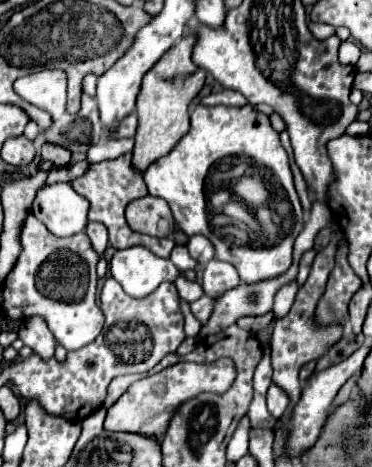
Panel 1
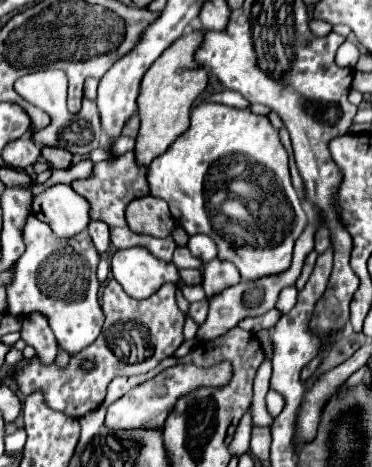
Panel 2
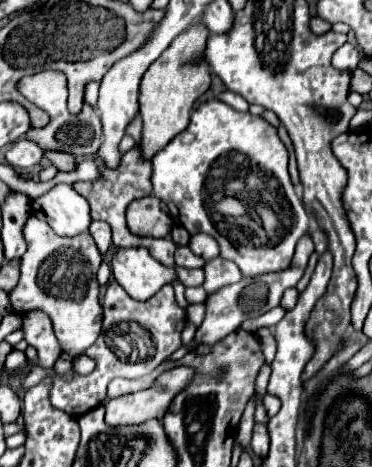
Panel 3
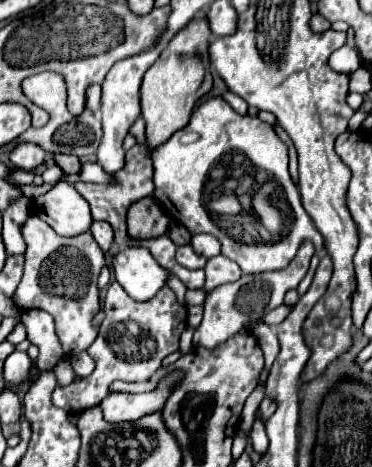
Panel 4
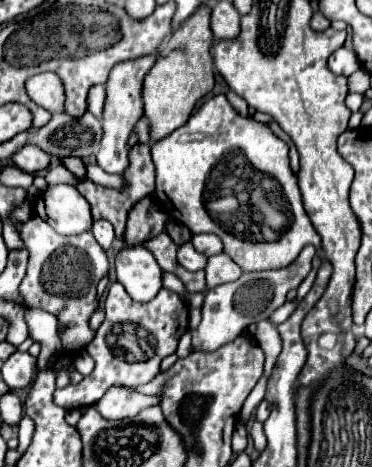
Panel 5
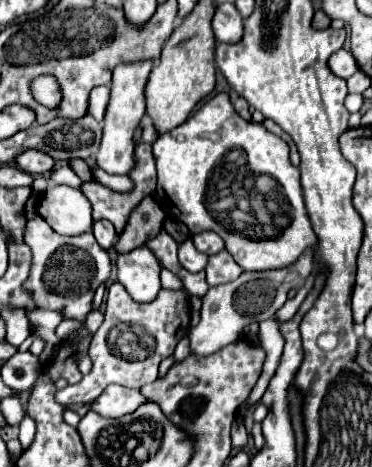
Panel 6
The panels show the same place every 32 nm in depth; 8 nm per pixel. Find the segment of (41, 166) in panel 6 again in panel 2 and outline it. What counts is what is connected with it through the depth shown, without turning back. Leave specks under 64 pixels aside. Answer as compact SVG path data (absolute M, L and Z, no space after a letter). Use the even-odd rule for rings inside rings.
M24 136L20 140L14 140L12 144L6 144L6 148L2 150L4 162L8 166L20 168L20 170L34 166L40 160L40 156L42 156L40 148L28 136Z

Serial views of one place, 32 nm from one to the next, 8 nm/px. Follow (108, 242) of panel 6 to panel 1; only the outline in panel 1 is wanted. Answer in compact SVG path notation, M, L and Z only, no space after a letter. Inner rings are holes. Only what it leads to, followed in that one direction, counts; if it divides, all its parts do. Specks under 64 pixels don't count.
M88 222L86 234L90 236L90 242L92 242L94 250L98 254L104 254L104 250L108 248L108 230L106 230L106 226L100 224L100 222Z

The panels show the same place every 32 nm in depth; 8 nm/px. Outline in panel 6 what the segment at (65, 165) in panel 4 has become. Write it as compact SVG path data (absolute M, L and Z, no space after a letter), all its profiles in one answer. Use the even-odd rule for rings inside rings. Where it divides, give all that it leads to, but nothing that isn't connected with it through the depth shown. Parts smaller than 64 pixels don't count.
M72 160L72 170L84 180L84 182L94 182L94 174L92 174L92 168L84 162L84 160Z

